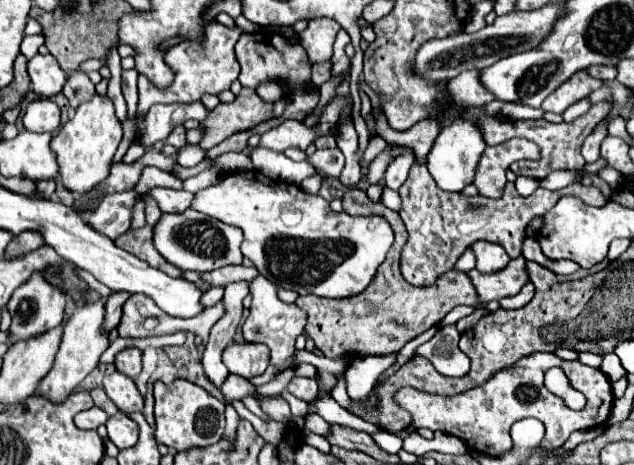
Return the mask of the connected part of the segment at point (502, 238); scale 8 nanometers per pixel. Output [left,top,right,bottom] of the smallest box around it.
[399,159,609,285]

